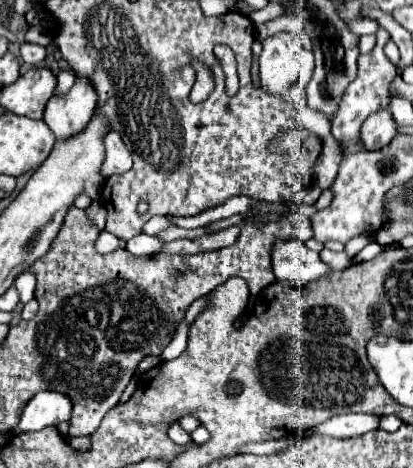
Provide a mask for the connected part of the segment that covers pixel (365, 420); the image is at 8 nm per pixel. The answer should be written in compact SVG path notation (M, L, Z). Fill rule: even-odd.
M350 413L350 415L336 415L310 431L302 431L302 435L330 435L330 437L358 437L372 429L378 429L380 417L366 415L366 413Z

